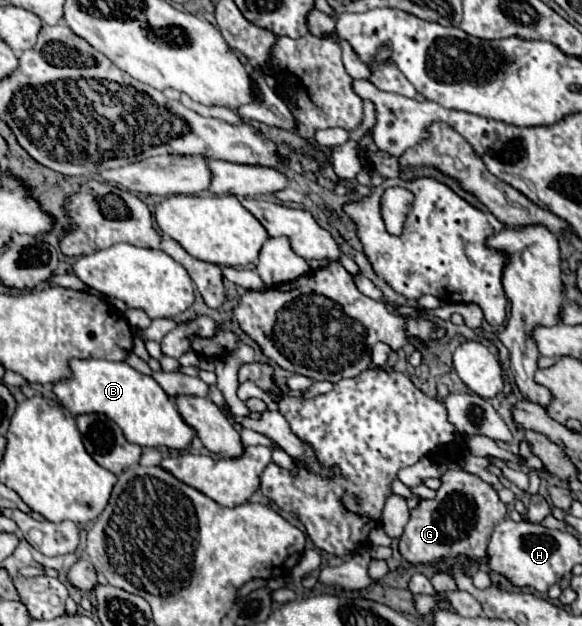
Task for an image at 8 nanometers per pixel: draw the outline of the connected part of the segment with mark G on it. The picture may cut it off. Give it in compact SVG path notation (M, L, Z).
M446 471L440 477L440 487L434 499L420 499L416 509L410 509L410 521L400 537L400 553L410 565L464 553L468 557L482 557L488 549L488 539L506 515L506 505L498 493L478 475L468 471Z

